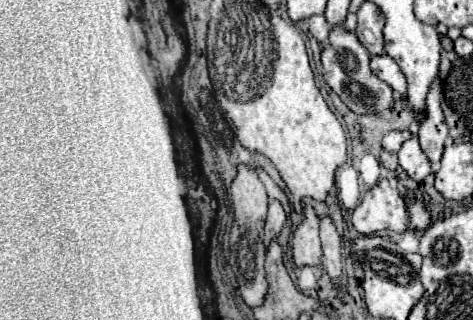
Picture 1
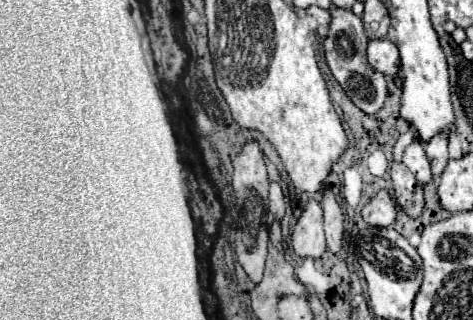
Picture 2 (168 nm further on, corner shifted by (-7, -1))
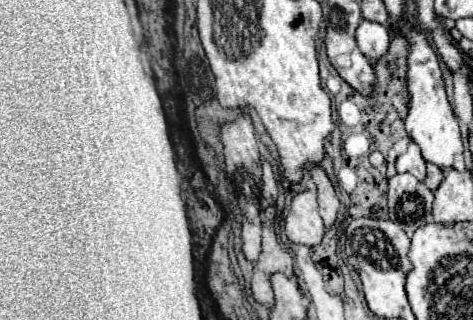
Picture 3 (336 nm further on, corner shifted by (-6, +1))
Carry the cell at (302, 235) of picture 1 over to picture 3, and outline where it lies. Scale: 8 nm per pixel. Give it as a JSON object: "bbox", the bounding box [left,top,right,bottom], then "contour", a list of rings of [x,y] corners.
{"bbox":[284,191,324,247],"contour":[[[316,191],[298,193],[292,199],[292,209],[284,223],[286,235],[292,243],[302,243],[308,247],[320,245],[324,237],[322,217],[318,213],[318,199]]]}

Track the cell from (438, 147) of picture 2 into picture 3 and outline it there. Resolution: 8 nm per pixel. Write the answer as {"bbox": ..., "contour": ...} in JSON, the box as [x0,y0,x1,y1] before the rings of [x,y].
{"bbox":[424,163,444,191],"contour":[[[428,163],[428,175],[426,175],[426,179],[424,179],[424,183],[434,191],[440,183],[442,183],[442,179],[444,179],[444,173],[442,173],[442,169],[438,167],[438,165],[434,165],[434,163]]]}

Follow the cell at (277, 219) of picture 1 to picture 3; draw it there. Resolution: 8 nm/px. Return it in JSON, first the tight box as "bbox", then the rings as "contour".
{"bbox":[262,163,278,205],"contour":[[[262,163],[262,197],[268,205],[276,205],[276,199],[278,199],[278,183],[276,183],[276,177],[274,177],[274,171],[270,167],[270,163]]]}

